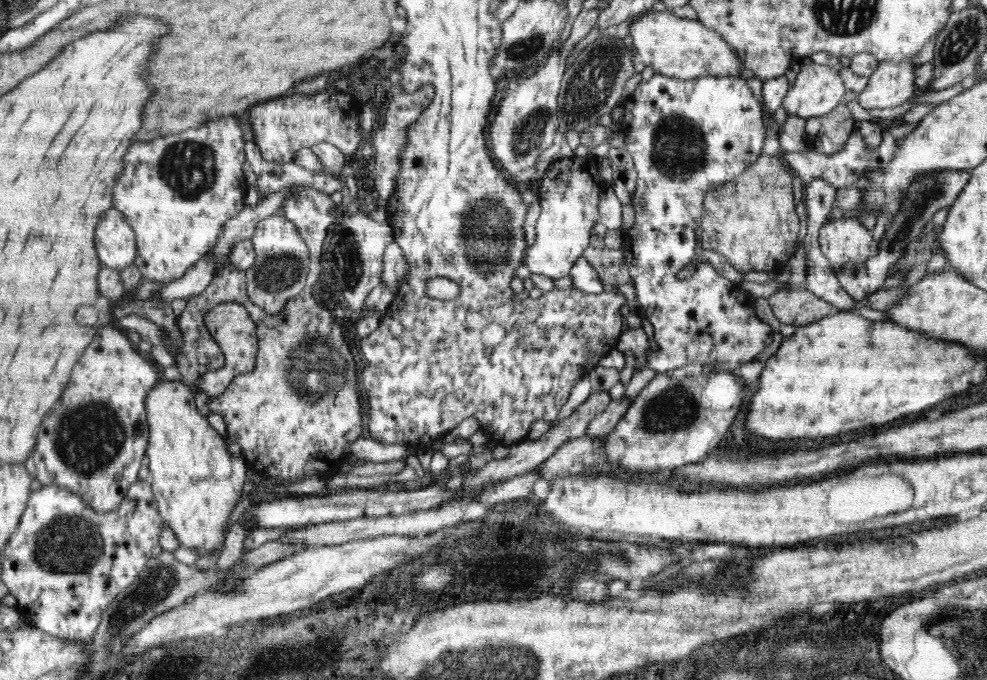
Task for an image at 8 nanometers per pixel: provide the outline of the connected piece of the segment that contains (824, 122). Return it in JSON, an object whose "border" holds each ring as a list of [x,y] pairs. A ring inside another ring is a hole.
{"border":[[[844,103],[831,113],[807,118],[805,130],[808,150],[821,154],[836,154],[842,151],[855,121]]]}

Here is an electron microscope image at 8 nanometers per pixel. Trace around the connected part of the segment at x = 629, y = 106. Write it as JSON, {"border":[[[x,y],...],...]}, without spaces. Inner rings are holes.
{"border":[[[654,73],[650,80],[641,82],[636,87],[636,90],[632,92],[632,96],[626,96],[624,98],[623,109],[624,116],[620,120],[621,133],[625,138],[628,153],[632,156],[632,161],[634,161],[637,180],[634,198],[632,198],[634,226],[624,232],[621,250],[624,253],[626,265],[628,265],[631,282],[636,290],[638,300],[638,311],[636,314],[641,320],[649,320],[654,328],[652,342],[656,342],[656,352],[652,352],[649,356],[648,367],[656,371],[657,374],[666,373],[668,370],[680,369],[680,366],[686,365],[710,365],[712,368],[716,367],[721,370],[732,371],[738,369],[741,365],[755,361],[757,356],[772,342],[774,329],[756,315],[754,308],[755,298],[742,290],[739,283],[722,277],[708,262],[698,262],[696,260],[697,234],[694,232],[702,224],[701,218],[704,212],[703,202],[706,193],[710,189],[714,189],[717,185],[730,182],[736,175],[743,173],[761,156],[764,138],[766,138],[766,124],[764,124],[764,113],[762,113],[760,102],[756,99],[750,87],[748,87],[746,80],[736,76],[702,76],[702,78],[696,78],[696,80],[684,80]],[[686,266],[692,266],[692,276],[686,279],[678,278],[678,272],[684,270]]]}

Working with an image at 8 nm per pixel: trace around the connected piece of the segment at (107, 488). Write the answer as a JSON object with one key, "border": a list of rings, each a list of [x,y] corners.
{"border":[[[100,327],[96,336],[92,339],[90,346],[84,350],[82,358],[80,358],[78,363],[74,366],[69,381],[70,384],[64,390],[60,399],[44,416],[39,429],[36,448],[34,448],[34,452],[30,454],[30,458],[28,458],[24,464],[33,479],[38,480],[42,485],[55,485],[59,488],[70,490],[73,494],[78,494],[87,502],[88,506],[92,507],[96,512],[104,513],[108,509],[115,509],[120,506],[120,502],[124,500],[124,496],[126,496],[131,486],[138,481],[138,470],[140,470],[140,464],[142,464],[142,460],[144,460],[146,456],[149,427],[147,424],[145,401],[146,398],[148,398],[148,393],[152,391],[152,388],[160,381],[161,369],[158,366],[150,364],[150,362],[146,362],[139,353],[134,343],[128,339],[126,334],[113,327]]]}

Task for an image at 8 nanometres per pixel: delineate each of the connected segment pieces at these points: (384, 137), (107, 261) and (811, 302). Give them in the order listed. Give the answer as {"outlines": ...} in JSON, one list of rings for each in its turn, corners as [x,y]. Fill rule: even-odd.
{"outlines":[[[[424,85],[418,92],[406,94],[405,92],[391,93],[392,103],[387,108],[384,116],[384,124],[375,130],[372,135],[372,145],[376,150],[376,161],[374,166],[375,189],[379,192],[379,196],[388,200],[394,194],[396,186],[396,177],[400,170],[400,152],[407,143],[407,126],[412,124],[420,113],[432,102],[434,89],[430,85]]],[[[112,207],[95,228],[95,249],[102,265],[123,271],[135,262],[137,242],[124,214]]],[[[807,288],[779,290],[767,299],[774,316],[782,325],[806,326],[837,311],[832,303],[814,295]]]]}

